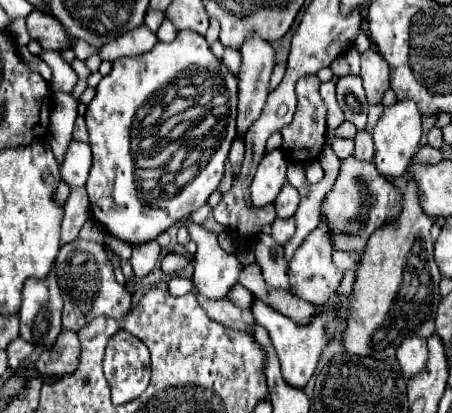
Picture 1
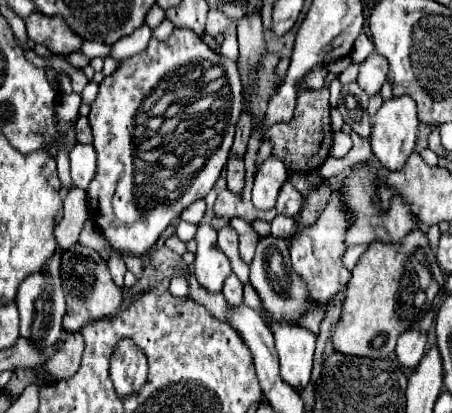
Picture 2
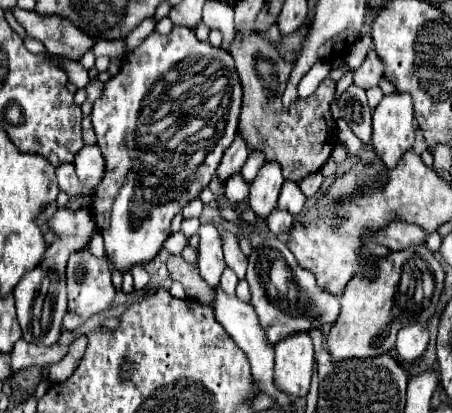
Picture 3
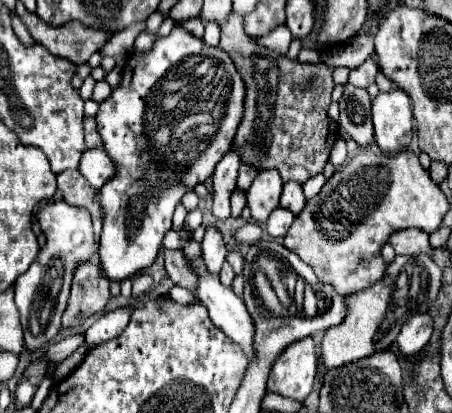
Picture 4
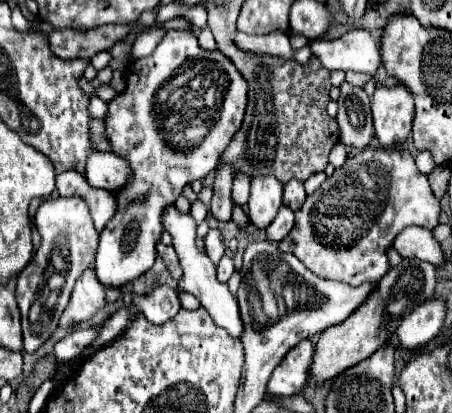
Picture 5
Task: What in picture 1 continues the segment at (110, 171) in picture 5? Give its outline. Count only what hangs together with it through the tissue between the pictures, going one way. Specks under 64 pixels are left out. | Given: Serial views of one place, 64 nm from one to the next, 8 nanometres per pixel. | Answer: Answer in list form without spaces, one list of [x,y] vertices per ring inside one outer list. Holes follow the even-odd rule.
[[[72,140],[68,146],[68,152],[66,152],[66,160],[60,164],[62,180],[70,186],[84,186],[90,166],[92,166],[90,144]]]

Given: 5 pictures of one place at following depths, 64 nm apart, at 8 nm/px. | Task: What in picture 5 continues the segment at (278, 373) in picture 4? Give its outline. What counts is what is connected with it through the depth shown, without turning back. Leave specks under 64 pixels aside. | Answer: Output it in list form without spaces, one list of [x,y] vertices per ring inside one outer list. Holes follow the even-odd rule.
[[[302,340],[294,346],[284,360],[274,368],[266,392],[270,396],[296,396],[302,392],[308,380],[308,368],[312,362],[314,346],[310,340]]]

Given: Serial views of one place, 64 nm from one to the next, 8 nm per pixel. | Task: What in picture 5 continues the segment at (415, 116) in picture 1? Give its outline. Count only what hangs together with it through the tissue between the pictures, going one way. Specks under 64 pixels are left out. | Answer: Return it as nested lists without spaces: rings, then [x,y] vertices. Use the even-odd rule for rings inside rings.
[[[376,86],[372,118],[382,148],[398,148],[412,130],[414,100],[406,86]]]

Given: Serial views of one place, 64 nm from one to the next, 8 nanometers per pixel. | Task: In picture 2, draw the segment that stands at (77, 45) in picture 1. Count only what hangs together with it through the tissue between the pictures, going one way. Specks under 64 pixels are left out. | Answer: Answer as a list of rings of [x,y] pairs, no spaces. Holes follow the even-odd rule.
[[[84,42],[82,46],[82,52],[88,56],[88,58],[96,58],[96,56],[102,56],[106,58],[108,56],[108,48],[106,44],[96,44],[96,42]]]

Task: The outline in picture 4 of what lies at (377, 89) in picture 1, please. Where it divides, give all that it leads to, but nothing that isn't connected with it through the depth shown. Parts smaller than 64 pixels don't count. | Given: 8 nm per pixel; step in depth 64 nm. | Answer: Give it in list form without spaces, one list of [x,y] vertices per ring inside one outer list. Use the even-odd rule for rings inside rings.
[[[368,60],[366,64],[362,64],[358,70],[352,70],[348,76],[348,82],[358,86],[358,88],[366,88],[370,84],[374,84],[374,78],[378,74],[378,64],[376,60]]]

